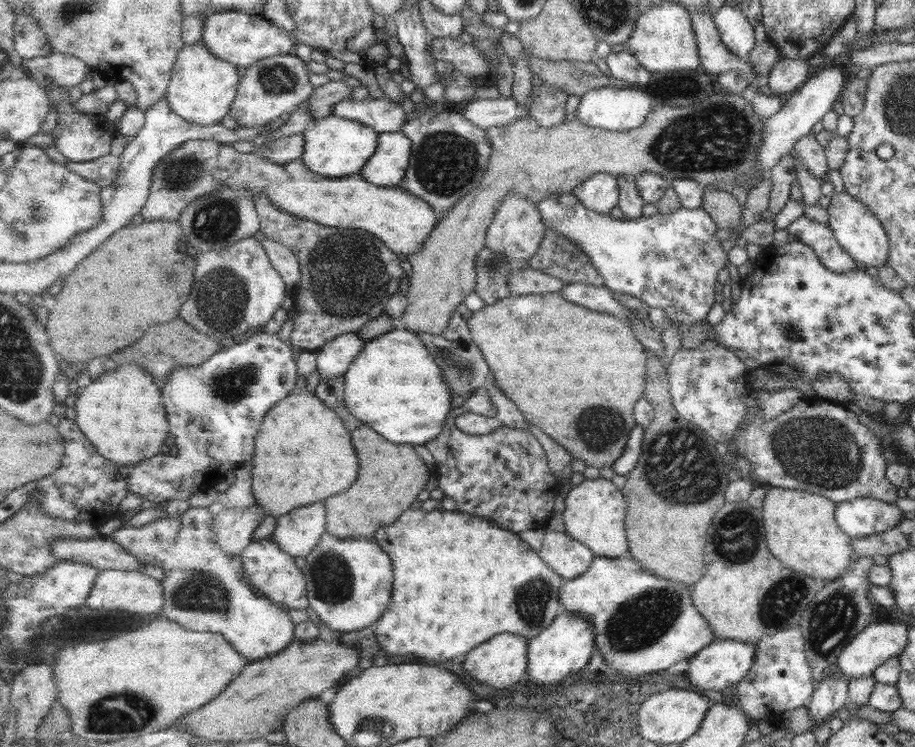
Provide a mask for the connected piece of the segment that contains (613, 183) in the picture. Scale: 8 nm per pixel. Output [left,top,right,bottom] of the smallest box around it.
[572,173,620,214]

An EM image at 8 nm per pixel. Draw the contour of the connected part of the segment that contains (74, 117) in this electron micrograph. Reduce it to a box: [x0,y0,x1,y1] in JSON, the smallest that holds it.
[49,86,118,162]

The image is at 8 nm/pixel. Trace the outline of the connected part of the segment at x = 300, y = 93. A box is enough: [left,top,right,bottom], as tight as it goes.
[229,54,315,127]

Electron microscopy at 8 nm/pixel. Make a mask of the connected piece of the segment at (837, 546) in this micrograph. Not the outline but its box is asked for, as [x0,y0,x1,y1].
[760,487,853,581]

